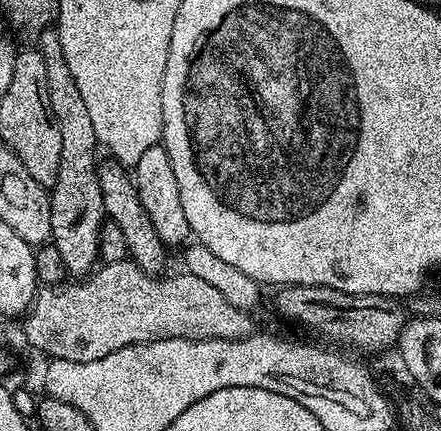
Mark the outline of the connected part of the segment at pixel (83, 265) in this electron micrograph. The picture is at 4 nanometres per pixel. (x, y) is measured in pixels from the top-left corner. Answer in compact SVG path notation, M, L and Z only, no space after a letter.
M56 30L42 31L36 36L36 46L43 57L43 66L47 72L47 93L51 97L51 113L59 125L59 137L63 140L63 153L59 157L59 177L49 191L51 201L51 243L59 249L63 257L66 272L73 277L85 277L98 266L99 237L101 226L107 222L103 205L103 189L99 189L97 168L99 144L95 137L95 128L87 114L87 105L79 94L79 85L67 66L67 57L63 57L63 45Z

